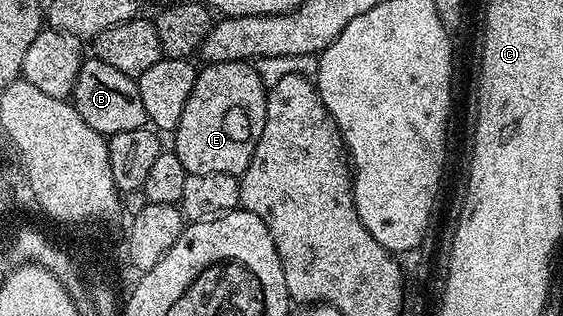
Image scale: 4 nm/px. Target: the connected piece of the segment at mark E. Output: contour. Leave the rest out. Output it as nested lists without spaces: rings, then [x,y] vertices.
[[[248,61],[244,62],[210,62],[202,65],[197,71],[197,79],[191,88],[191,96],[187,96],[187,104],[183,104],[183,116],[179,116],[179,124],[175,133],[172,135],[173,144],[171,150],[177,154],[182,161],[183,168],[187,174],[206,174],[207,172],[227,172],[228,174],[242,175],[245,173],[247,164],[257,147],[257,141],[261,139],[263,124],[265,123],[265,99],[267,97],[266,83],[261,83],[261,78],[252,70]]]

